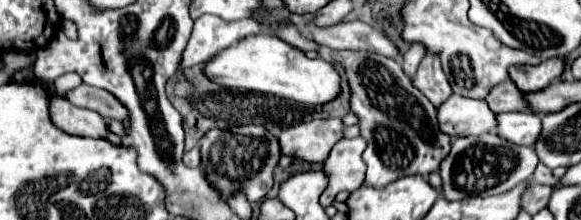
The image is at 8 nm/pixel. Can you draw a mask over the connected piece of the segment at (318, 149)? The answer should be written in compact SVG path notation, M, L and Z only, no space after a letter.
M339 118L311 120L287 128L279 134L281 154L323 164L331 148L343 138L343 128L345 126Z

